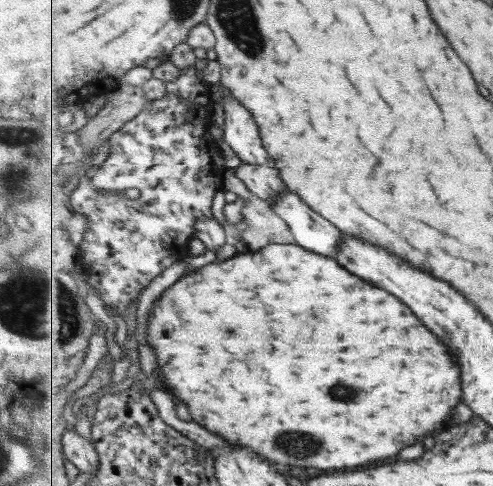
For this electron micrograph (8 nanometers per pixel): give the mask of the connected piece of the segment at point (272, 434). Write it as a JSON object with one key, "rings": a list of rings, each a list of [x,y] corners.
{"rings":[[[270,244],[269,246],[265,246],[261,252],[253,252],[251,254],[250,251],[240,252],[238,251],[235,255],[235,258],[231,258],[231,260],[225,260],[225,262],[221,262],[221,260],[213,261],[209,263],[209,266],[205,265],[203,270],[197,270],[197,272],[191,272],[189,276],[185,276],[185,278],[181,278],[175,286],[171,286],[163,296],[161,296],[161,300],[157,302],[157,306],[155,306],[155,316],[153,316],[153,320],[151,322],[147,322],[148,332],[151,332],[151,336],[149,336],[149,342],[155,346],[155,350],[157,350],[157,358],[159,358],[159,366],[161,366],[161,370],[163,370],[163,376],[165,376],[165,384],[169,386],[169,388],[173,388],[173,392],[175,392],[175,397],[177,400],[181,398],[181,400],[185,400],[189,406],[187,408],[191,408],[191,418],[193,421],[199,422],[199,424],[203,424],[203,426],[207,426],[207,430],[212,432],[213,434],[217,434],[217,436],[221,436],[224,440],[229,441],[231,443],[237,443],[237,445],[243,446],[251,446],[255,452],[259,452],[261,456],[265,456],[265,458],[269,458],[269,460],[273,460],[274,463],[278,464],[279,467],[283,468],[291,468],[289,464],[293,464],[293,466],[311,466],[311,468],[319,468],[319,470],[343,470],[343,468],[357,468],[357,466],[367,466],[367,464],[375,464],[375,462],[379,462],[379,460],[389,460],[389,458],[393,458],[393,454],[397,456],[397,454],[401,454],[401,450],[405,450],[407,446],[411,446],[413,442],[423,442],[427,436],[431,436],[431,434],[437,434],[439,430],[443,430],[443,426],[447,426],[447,422],[451,420],[451,416],[453,416],[453,410],[463,402],[463,390],[461,390],[461,364],[457,362],[457,356],[453,354],[453,350],[447,346],[447,344],[443,344],[413,312],[411,312],[411,308],[407,306],[407,304],[403,304],[397,296],[393,296],[393,294],[389,294],[389,292],[385,292],[385,290],[381,290],[381,288],[377,288],[377,286],[371,286],[371,284],[365,284],[359,276],[355,276],[355,274],[351,274],[347,268],[343,268],[343,265],[338,262],[335,257],[329,257],[327,255],[322,255],[313,251],[309,251],[309,249],[303,248],[303,246],[295,244]]]}

